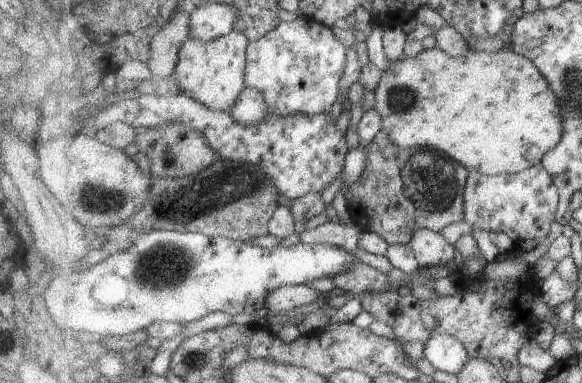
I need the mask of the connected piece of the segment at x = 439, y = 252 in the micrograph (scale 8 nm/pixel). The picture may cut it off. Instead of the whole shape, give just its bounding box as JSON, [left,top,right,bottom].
[410,229,460,267]

